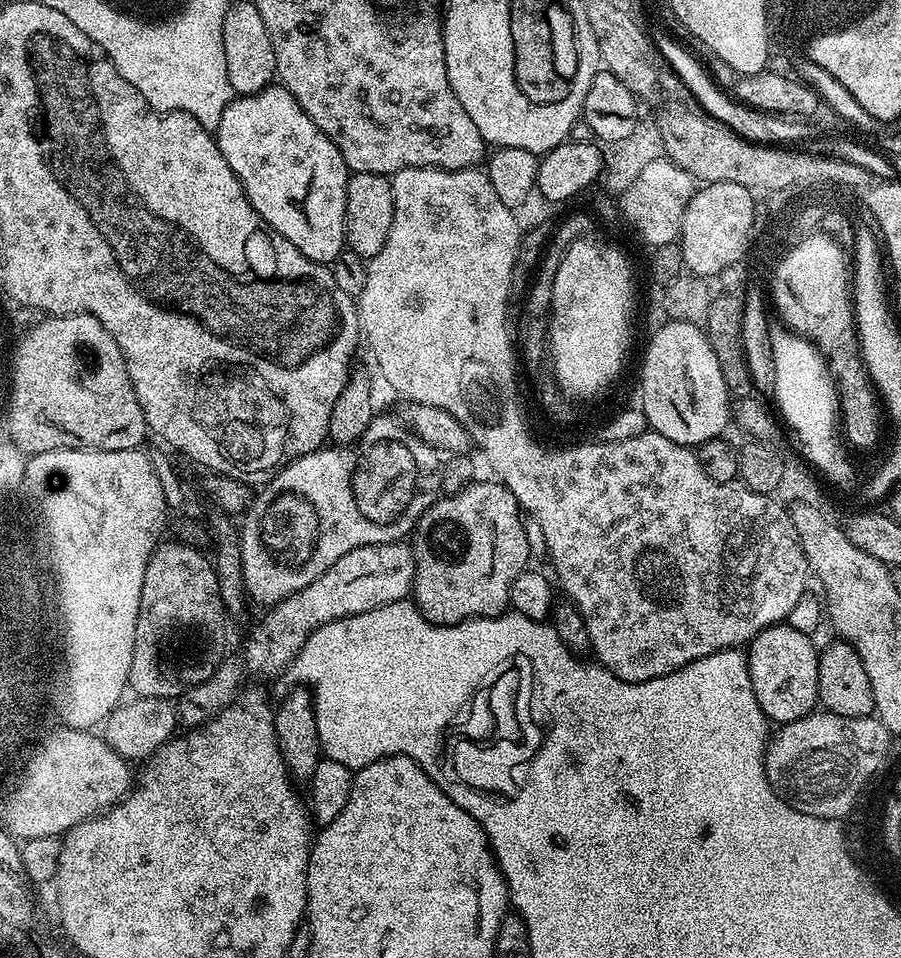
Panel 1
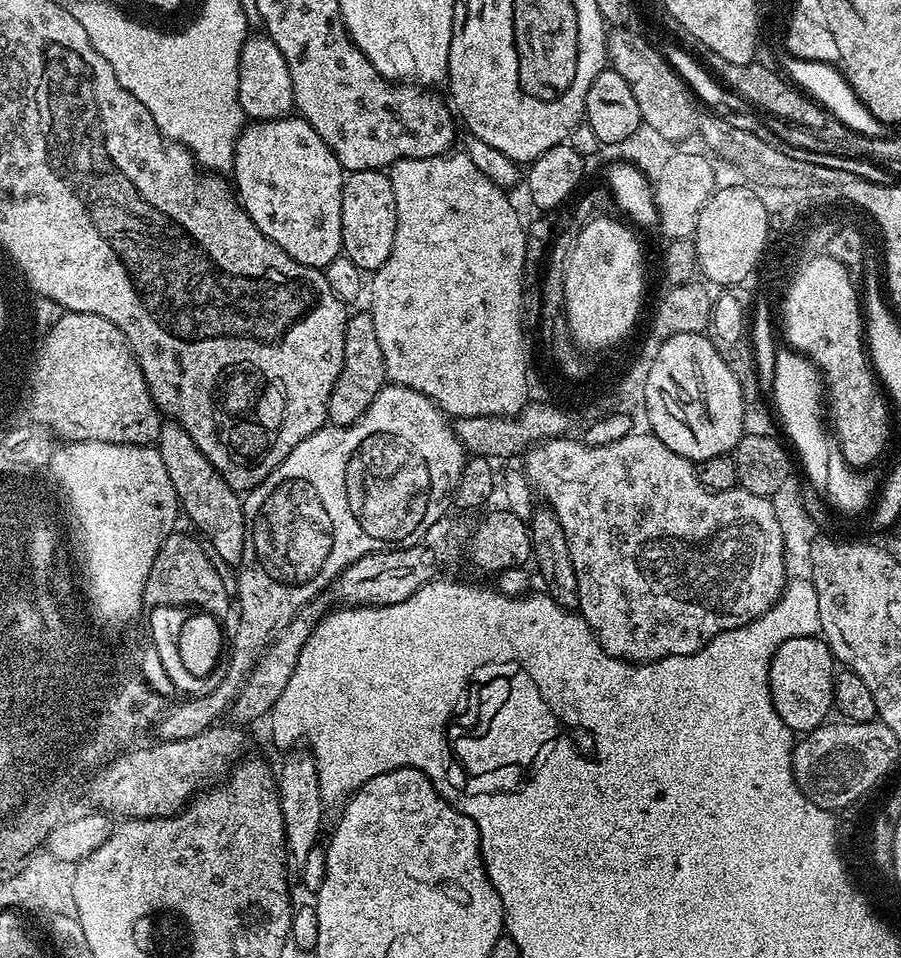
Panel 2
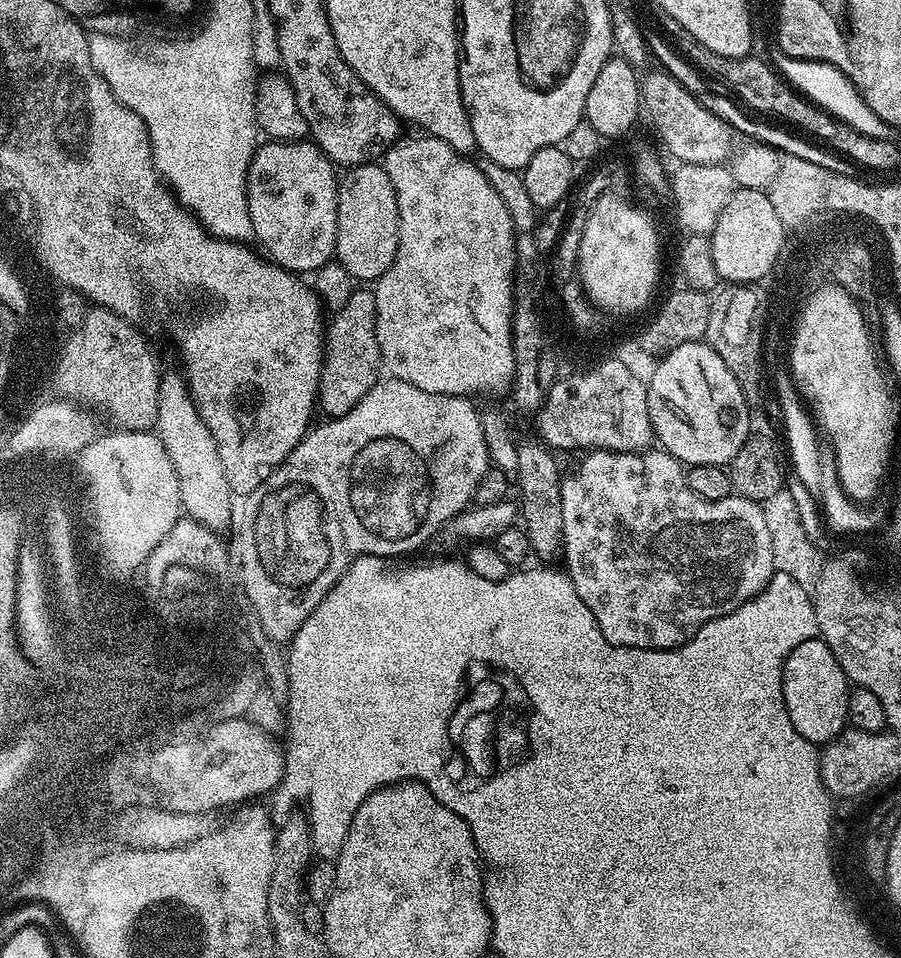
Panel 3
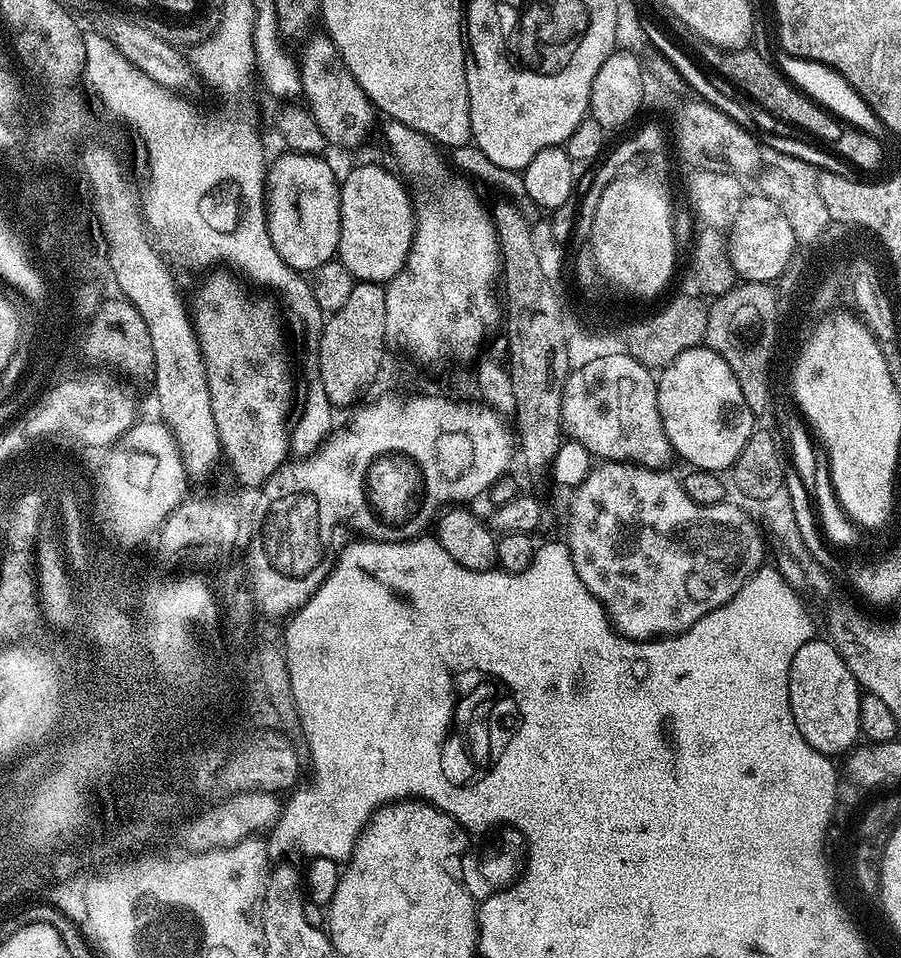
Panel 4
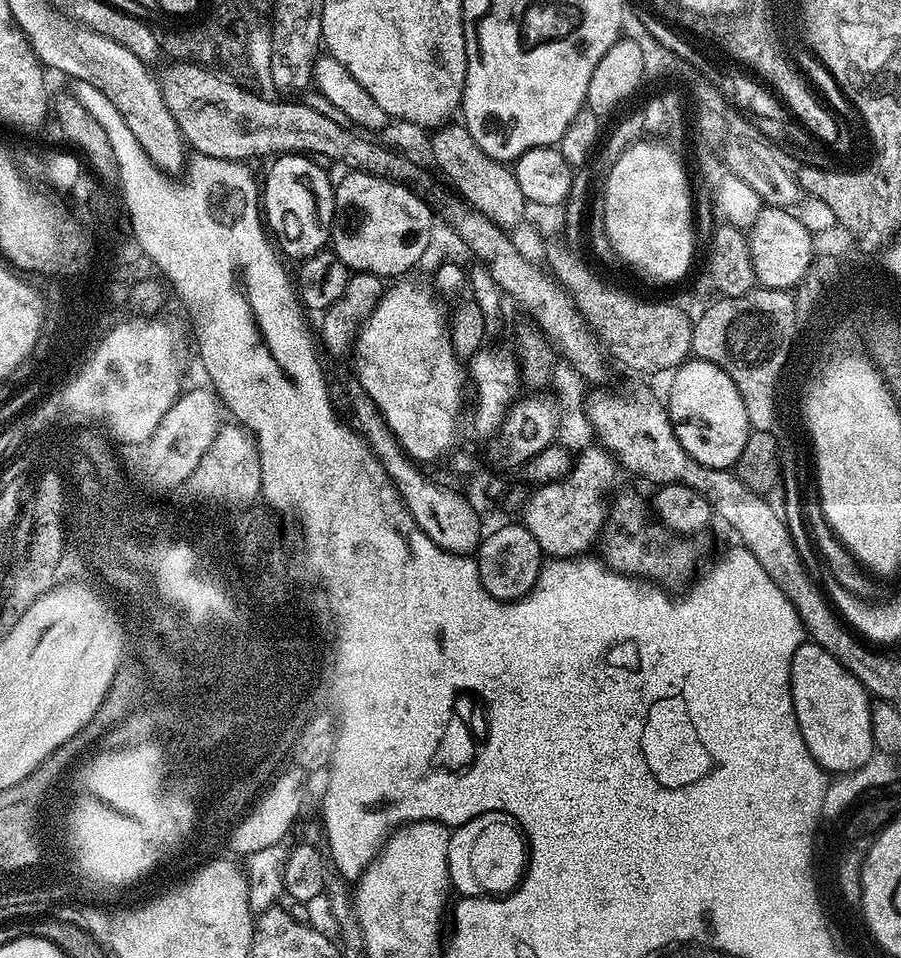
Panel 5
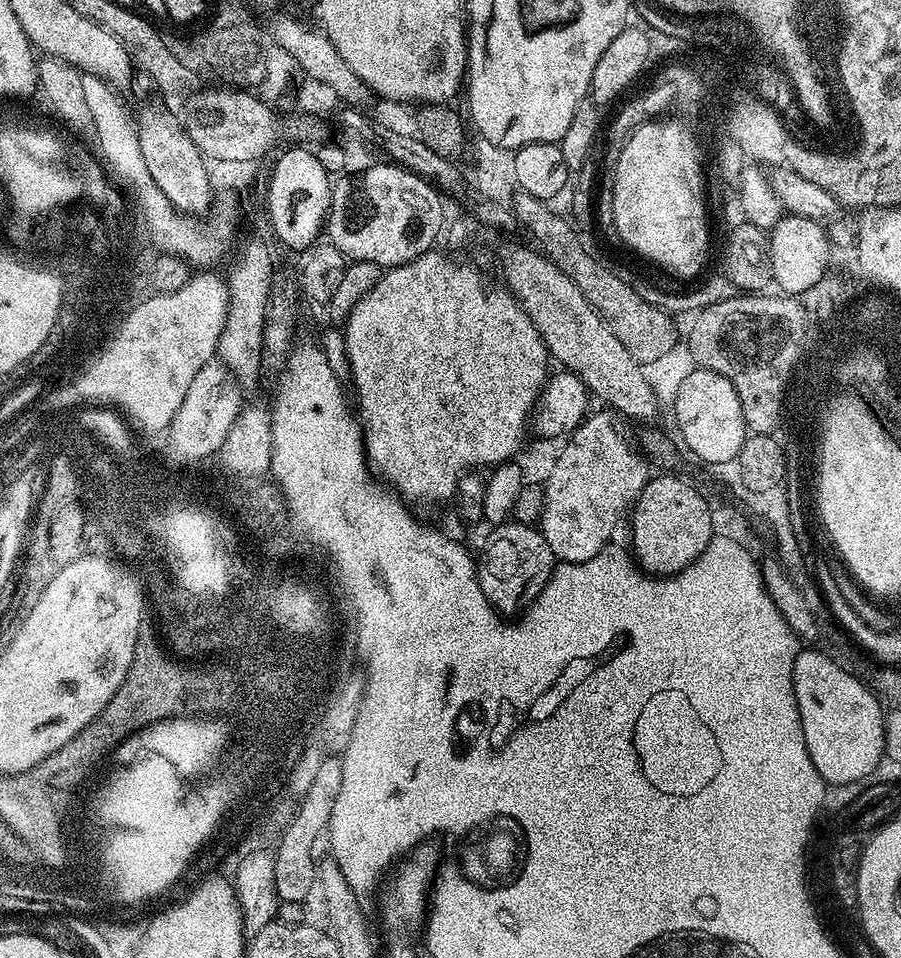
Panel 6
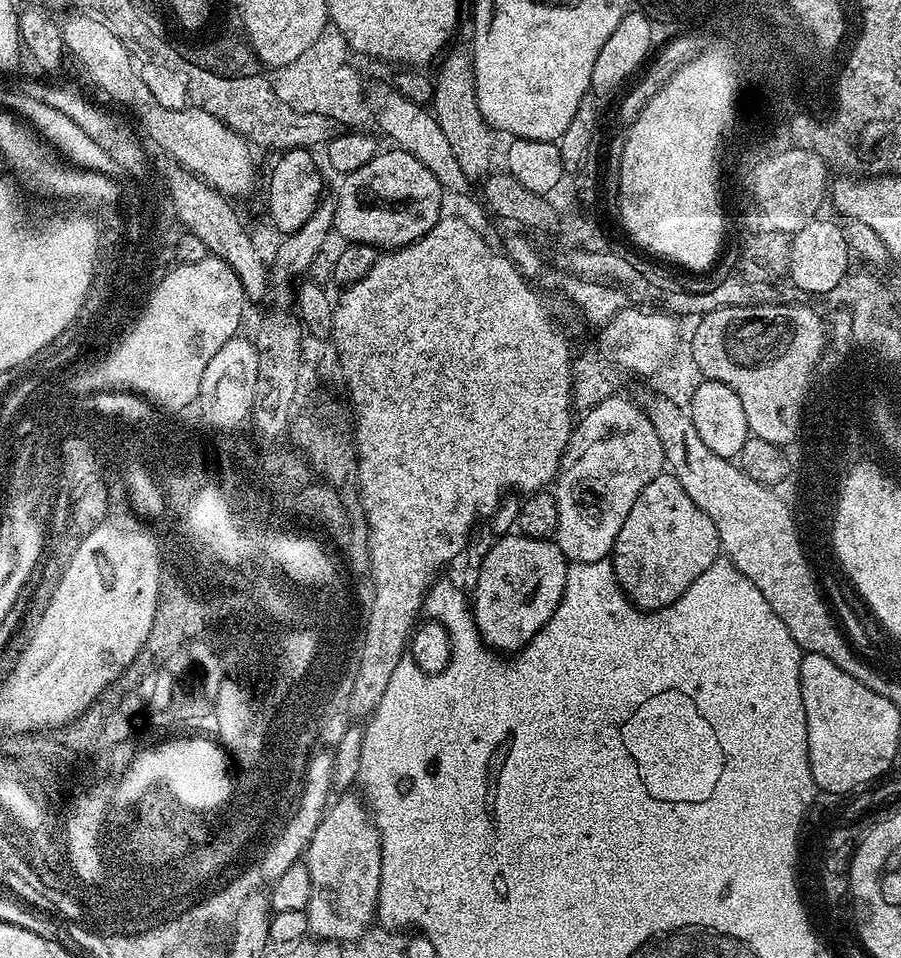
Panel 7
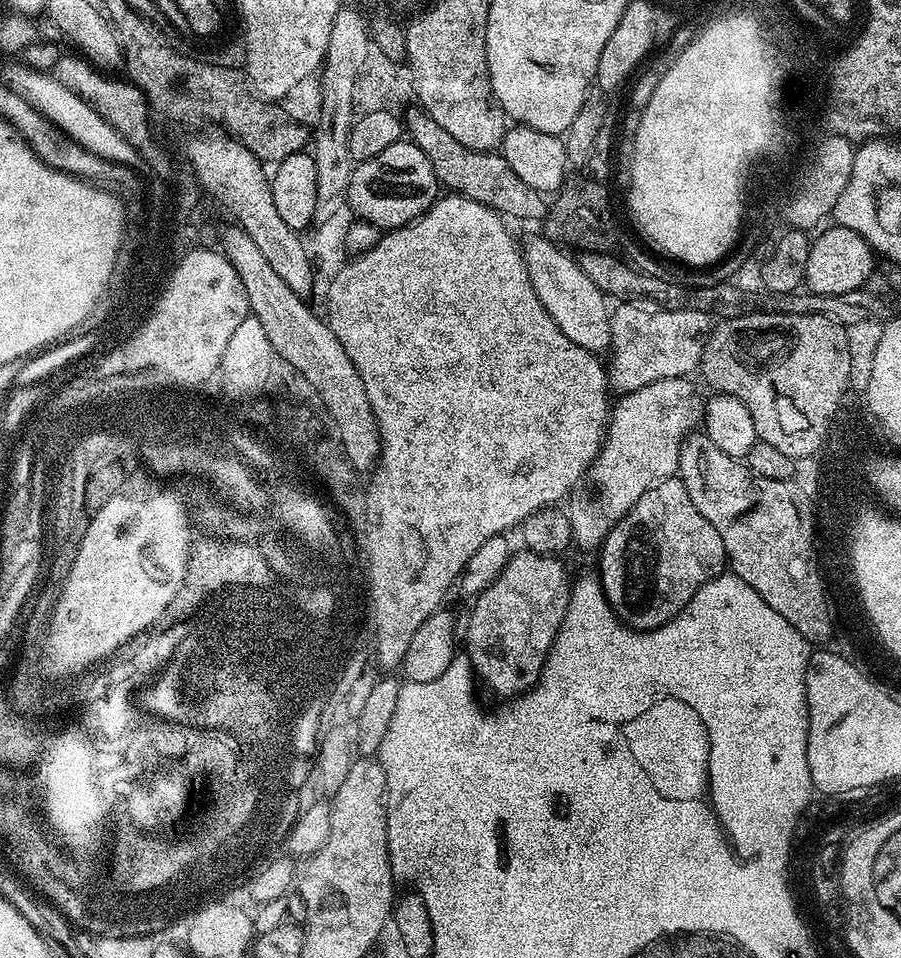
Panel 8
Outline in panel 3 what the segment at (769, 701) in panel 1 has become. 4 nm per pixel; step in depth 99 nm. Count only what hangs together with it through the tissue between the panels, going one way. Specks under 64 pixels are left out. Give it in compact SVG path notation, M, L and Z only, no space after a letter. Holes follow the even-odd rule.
M822 639L802 642L802 646L794 649L784 660L782 694L786 710L790 714L790 722L794 722L794 730L798 730L798 734L802 734L802 738L811 744L830 744L845 731L849 691L848 675L842 670L838 658L834 658L828 643Z

